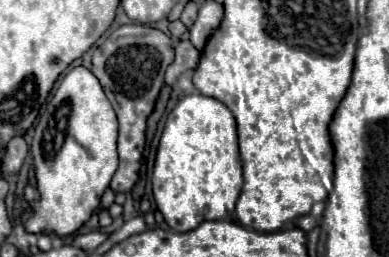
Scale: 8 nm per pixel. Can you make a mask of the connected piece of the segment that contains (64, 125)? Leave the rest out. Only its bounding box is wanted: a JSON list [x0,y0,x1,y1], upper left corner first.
[27,66,119,236]

